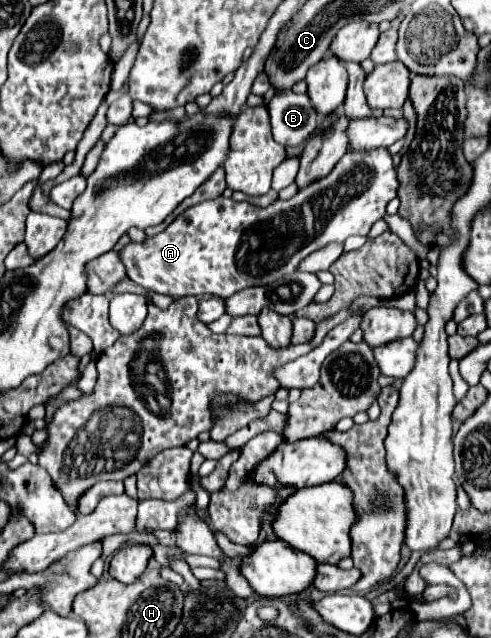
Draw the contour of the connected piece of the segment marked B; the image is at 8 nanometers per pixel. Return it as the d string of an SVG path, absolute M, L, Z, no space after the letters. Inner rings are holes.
M276 94L268 104L274 140L282 146L302 146L318 126L318 114L308 94Z

